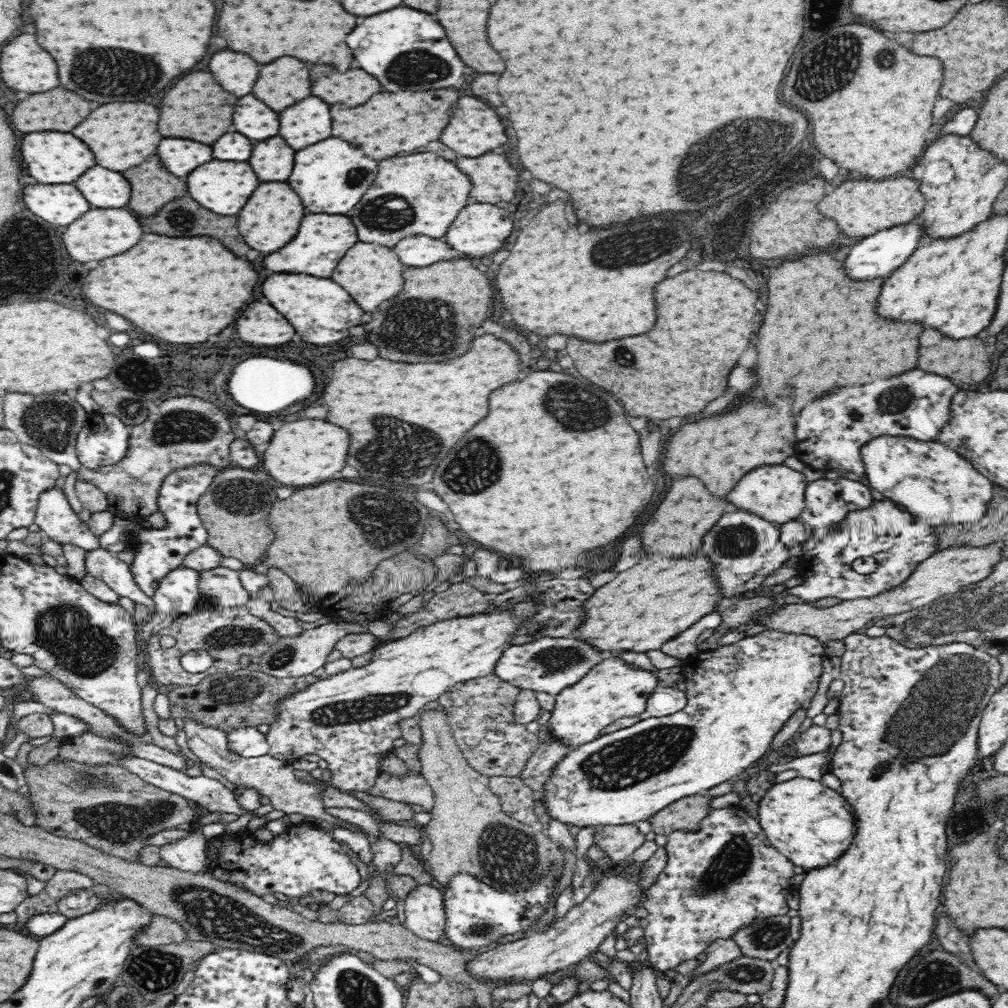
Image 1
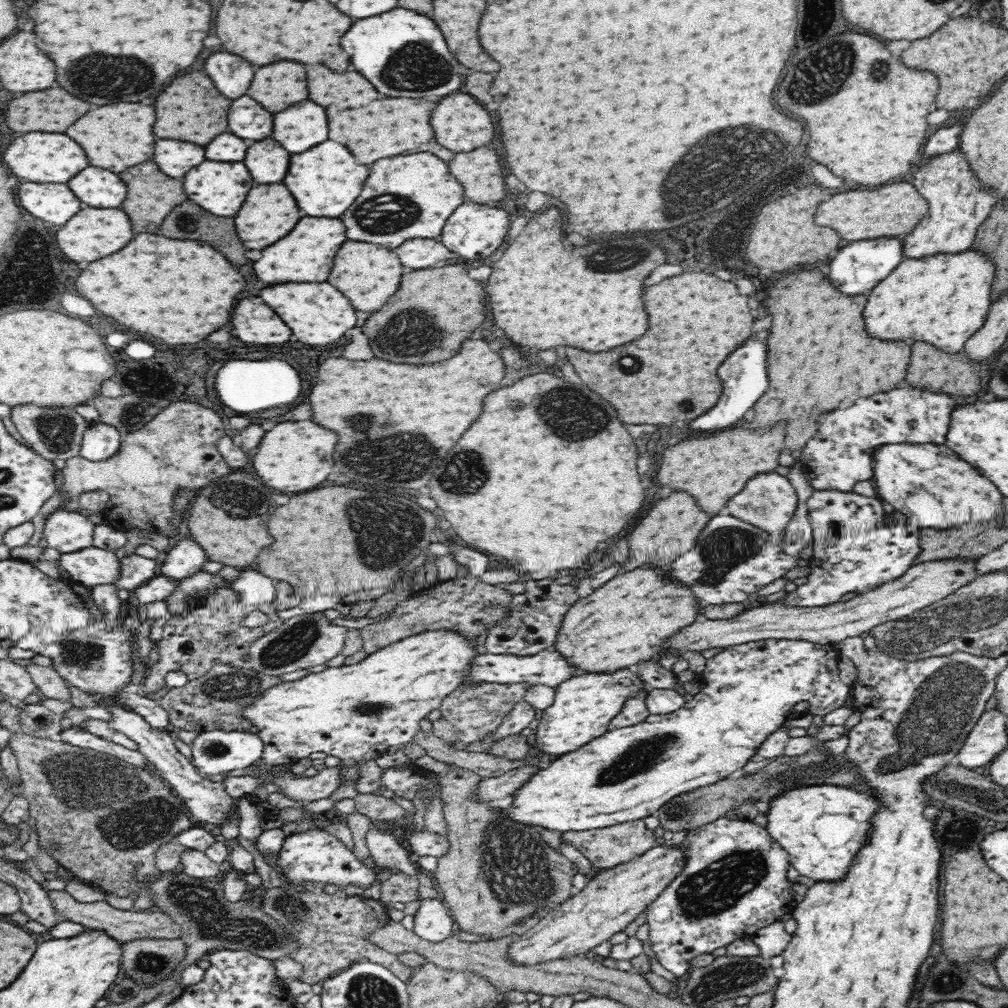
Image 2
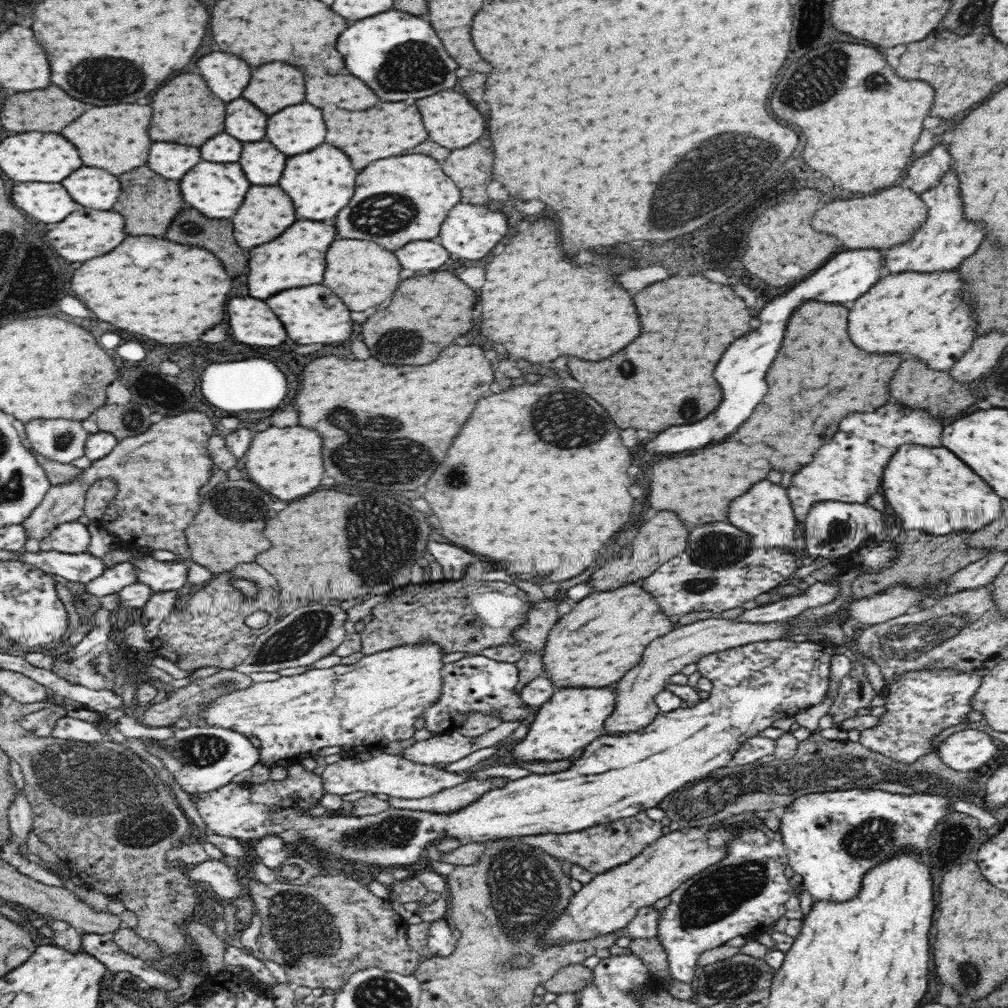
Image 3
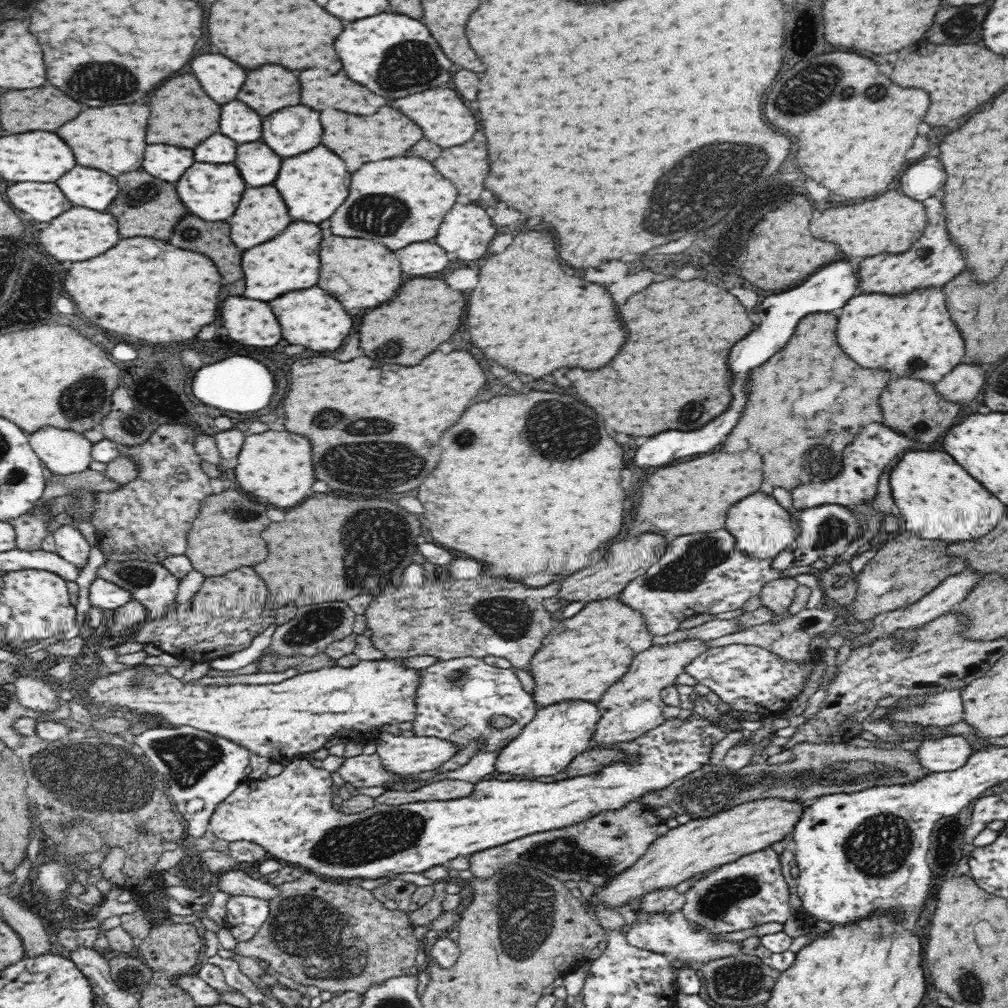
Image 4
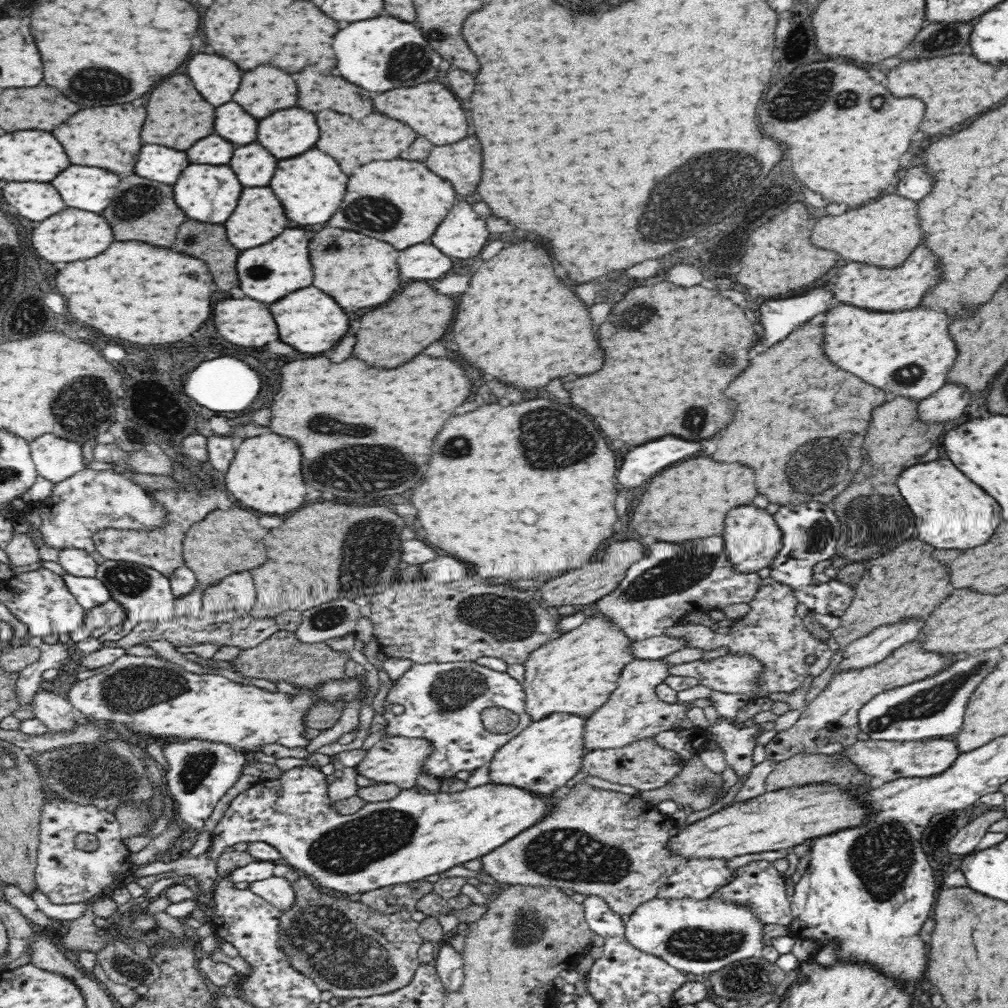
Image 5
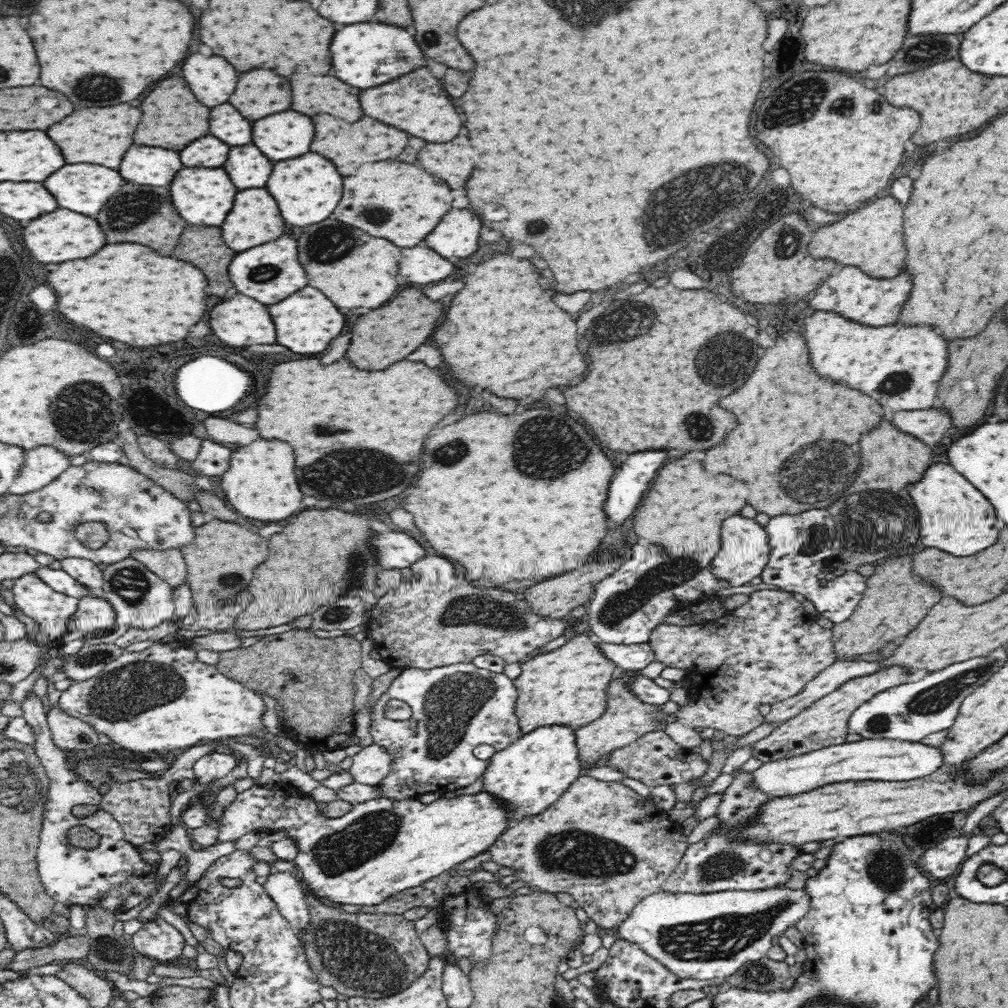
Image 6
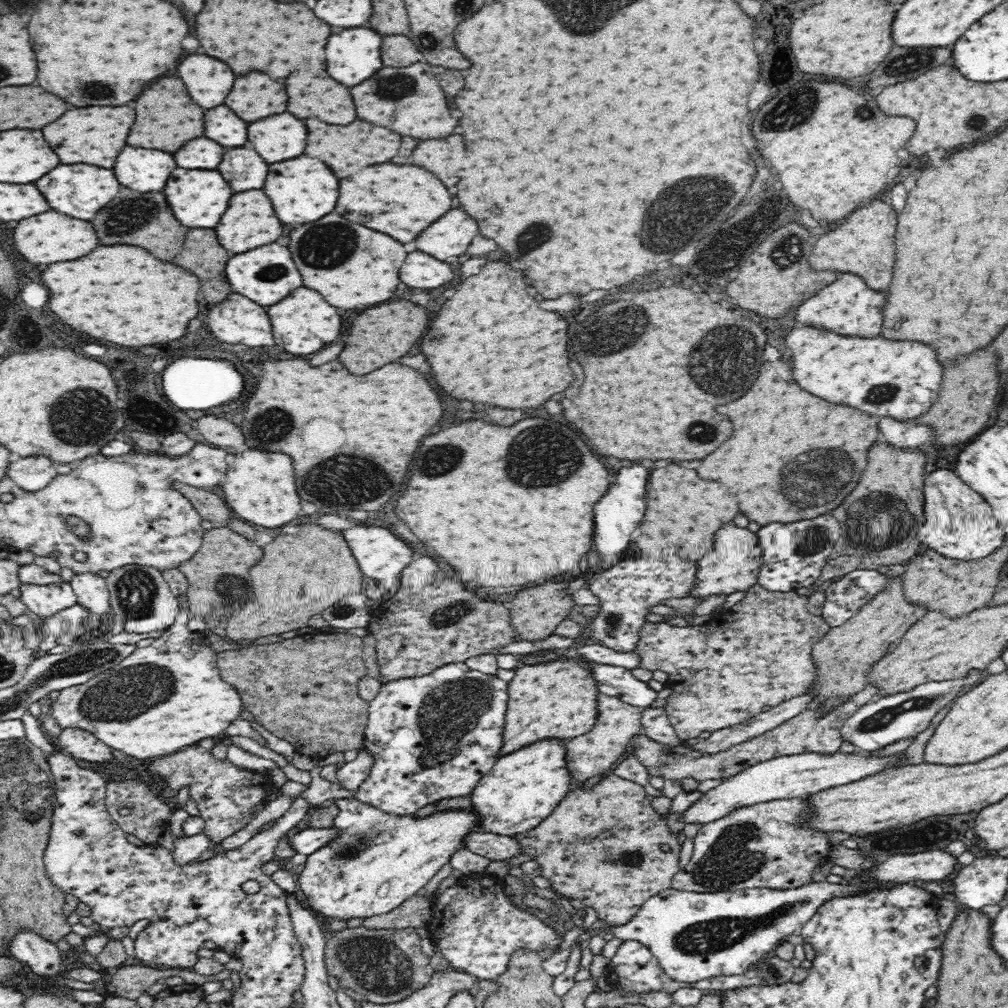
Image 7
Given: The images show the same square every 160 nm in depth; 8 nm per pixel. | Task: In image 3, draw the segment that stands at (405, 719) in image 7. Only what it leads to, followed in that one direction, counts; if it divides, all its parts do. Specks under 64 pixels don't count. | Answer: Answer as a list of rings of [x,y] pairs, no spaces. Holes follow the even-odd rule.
[[[474,654],[446,663],[441,674],[444,678],[442,696],[424,714],[425,728],[436,735],[458,731],[464,725],[465,716],[470,712],[496,713],[502,722],[525,721],[532,716],[532,710],[522,703],[520,695],[516,694],[519,668],[514,662],[492,660],[481,654]]]

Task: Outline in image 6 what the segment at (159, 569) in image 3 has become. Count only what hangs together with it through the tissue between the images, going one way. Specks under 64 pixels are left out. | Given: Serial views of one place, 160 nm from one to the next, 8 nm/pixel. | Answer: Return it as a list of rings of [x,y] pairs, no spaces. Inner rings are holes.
[[[134,559],[122,560],[110,564],[103,570],[103,584],[106,600],[114,608],[115,626],[130,626],[152,630],[164,624],[166,620],[174,619],[174,601],[172,601],[172,587],[168,586],[155,572],[144,563]]]

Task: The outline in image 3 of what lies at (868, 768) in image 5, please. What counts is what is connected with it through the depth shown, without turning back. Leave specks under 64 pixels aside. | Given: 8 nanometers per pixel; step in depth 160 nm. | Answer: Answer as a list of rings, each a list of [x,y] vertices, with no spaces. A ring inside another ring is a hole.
[[[962,730],[949,735],[936,754],[944,765],[966,773],[976,770],[999,754],[1003,745],[984,730]]]

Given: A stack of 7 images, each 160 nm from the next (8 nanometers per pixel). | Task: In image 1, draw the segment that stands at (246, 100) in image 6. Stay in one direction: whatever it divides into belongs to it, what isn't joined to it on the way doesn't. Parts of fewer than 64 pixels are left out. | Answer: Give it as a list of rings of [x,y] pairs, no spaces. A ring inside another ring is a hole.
[[[292,56],[264,64],[260,66],[260,78],[256,80],[254,96],[264,100],[272,110],[282,112],[284,108],[312,96],[308,72],[308,66]]]

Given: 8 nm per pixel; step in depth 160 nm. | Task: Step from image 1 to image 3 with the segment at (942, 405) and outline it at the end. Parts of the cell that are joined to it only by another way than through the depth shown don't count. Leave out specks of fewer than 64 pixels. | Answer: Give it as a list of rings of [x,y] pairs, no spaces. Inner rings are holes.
[[[893,399],[882,404],[880,410],[872,411],[870,416],[860,416],[860,412],[856,412],[856,416],[848,416],[848,420],[840,422],[840,430],[832,436],[832,440],[824,442],[822,448],[816,452],[812,464],[808,464],[808,468],[804,468],[804,472],[798,472],[792,478],[792,484],[788,486],[787,490],[796,520],[805,522],[808,510],[815,503],[821,501],[838,500],[840,502],[864,504],[870,494],[880,492],[884,468],[887,468],[888,460],[891,460],[896,448],[904,444],[920,444],[920,446],[928,444],[928,446],[936,448],[936,446],[942,446],[940,436],[942,436],[941,416],[934,416],[925,408],[916,408],[915,406],[907,406],[907,404],[903,404],[902,407]]]

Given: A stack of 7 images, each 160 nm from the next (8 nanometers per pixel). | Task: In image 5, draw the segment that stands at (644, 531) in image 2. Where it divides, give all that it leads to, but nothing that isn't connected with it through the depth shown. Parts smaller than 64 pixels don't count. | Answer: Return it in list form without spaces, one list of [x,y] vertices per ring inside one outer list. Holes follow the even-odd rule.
[[[620,540],[620,542],[612,542],[606,548],[606,554],[600,562],[594,564],[586,564],[580,570],[572,570],[566,572],[560,578],[554,578],[550,582],[546,582],[539,590],[541,592],[541,604],[550,608],[552,611],[557,606],[566,606],[571,604],[590,604],[600,600],[603,596],[611,593],[624,580],[627,568],[635,563],[636,560],[644,558],[644,552],[647,552],[647,542],[650,540]]]

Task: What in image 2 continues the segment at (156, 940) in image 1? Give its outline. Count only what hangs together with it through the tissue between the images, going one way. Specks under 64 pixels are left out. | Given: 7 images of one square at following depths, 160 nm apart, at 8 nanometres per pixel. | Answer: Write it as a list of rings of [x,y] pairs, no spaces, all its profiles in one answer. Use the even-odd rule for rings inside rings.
[[[64,890],[48,891],[47,894],[54,905],[57,912],[63,914],[66,920],[72,920],[83,924],[85,928],[95,928],[96,930],[103,930],[112,938],[115,938],[120,943],[132,942],[140,939],[177,939],[181,938],[182,931],[180,925],[176,924],[172,917],[160,910],[144,910],[134,912],[131,910],[118,910],[112,908],[106,901],[96,902],[76,902],[68,892]]]

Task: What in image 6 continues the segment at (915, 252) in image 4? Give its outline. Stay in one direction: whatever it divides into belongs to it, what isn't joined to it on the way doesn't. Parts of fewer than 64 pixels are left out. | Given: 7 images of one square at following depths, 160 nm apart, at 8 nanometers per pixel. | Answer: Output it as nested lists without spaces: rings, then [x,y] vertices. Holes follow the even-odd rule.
[[[837,266],[836,272],[827,278],[814,292],[808,308],[818,312],[833,312],[849,322],[868,327],[884,327],[896,324],[896,316],[908,296],[908,280],[898,276],[896,280],[876,280],[852,266]]]

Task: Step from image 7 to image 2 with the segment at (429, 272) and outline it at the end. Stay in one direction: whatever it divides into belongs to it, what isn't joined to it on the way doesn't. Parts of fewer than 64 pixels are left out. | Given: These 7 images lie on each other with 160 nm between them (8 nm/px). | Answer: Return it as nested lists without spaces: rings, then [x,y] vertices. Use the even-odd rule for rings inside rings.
[[[406,240],[394,252],[400,256],[404,266],[414,270],[446,266],[450,260],[460,262],[454,252],[450,252],[442,242],[436,240]]]

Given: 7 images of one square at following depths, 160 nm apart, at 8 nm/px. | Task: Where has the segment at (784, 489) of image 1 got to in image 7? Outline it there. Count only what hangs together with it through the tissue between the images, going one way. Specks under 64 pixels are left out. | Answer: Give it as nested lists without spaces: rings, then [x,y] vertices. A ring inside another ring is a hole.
[[[724,524],[720,532],[716,532],[712,554],[702,556],[696,564],[695,579],[687,596],[696,600],[708,600],[710,596],[730,596],[734,592],[744,592],[757,583],[762,549],[758,546],[757,536],[746,528],[736,528],[734,524]]]

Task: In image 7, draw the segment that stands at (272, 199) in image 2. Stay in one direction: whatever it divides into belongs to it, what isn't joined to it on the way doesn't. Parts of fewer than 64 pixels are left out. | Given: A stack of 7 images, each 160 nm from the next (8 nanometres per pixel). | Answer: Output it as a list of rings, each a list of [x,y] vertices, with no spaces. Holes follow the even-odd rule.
[[[252,190],[252,192],[242,192],[242,194],[234,194],[226,212],[222,214],[218,226],[216,226],[216,234],[218,234],[218,242],[234,252],[234,254],[242,254],[248,250],[254,250],[258,246],[266,246],[270,242],[276,242],[276,238],[282,236],[282,224],[274,214],[274,208],[270,204],[270,200],[264,196],[262,190]]]

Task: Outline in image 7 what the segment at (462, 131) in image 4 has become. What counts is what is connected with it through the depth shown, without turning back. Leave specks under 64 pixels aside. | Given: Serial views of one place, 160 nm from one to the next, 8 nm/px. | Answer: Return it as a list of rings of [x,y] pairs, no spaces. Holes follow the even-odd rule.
[[[424,60],[402,68],[380,68],[370,78],[350,88],[350,94],[360,120],[390,128],[400,136],[412,136],[418,140],[444,138],[452,134],[456,126],[456,120],[450,116],[446,106],[444,92],[438,86],[436,74]]]

